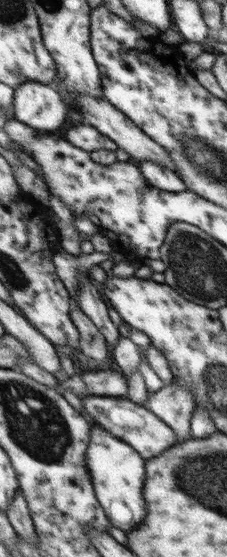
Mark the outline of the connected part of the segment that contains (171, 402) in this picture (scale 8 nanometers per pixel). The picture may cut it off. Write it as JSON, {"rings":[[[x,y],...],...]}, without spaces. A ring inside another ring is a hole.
{"rings":[[[171,378],[167,379],[166,386],[157,393],[148,395],[145,407],[170,425],[176,431],[179,441],[191,437],[190,421],[196,403],[185,385],[179,385],[179,382],[172,381]]]}

